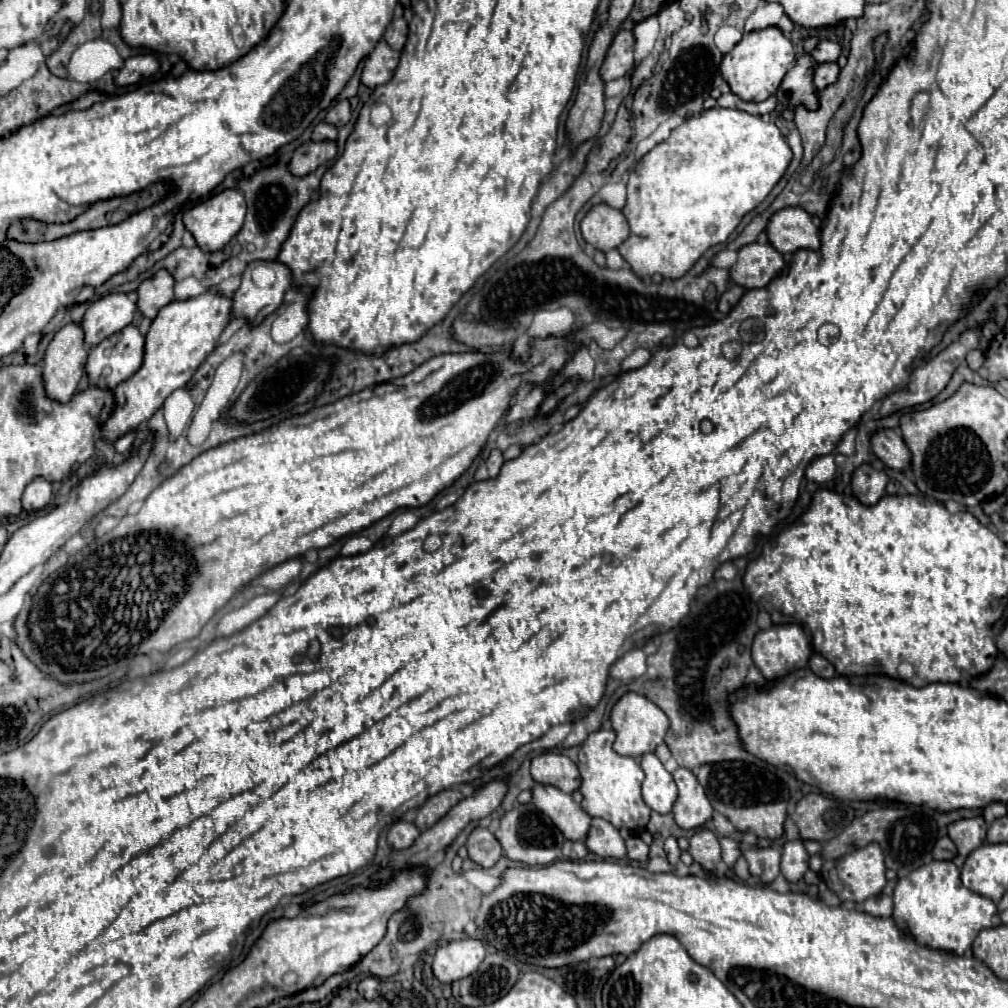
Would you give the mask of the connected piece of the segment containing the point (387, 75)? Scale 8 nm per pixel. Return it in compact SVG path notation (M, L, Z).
M381 40L365 60L361 82L369 88L387 84L393 78L395 68L399 66L399 58L401 58L401 54L397 50L391 50L387 46L387 42Z

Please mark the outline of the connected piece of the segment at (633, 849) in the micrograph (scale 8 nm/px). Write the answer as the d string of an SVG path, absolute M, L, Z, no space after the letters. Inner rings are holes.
M631 836L625 840L627 844L627 856L631 860L637 860L637 862L647 862L649 860L649 846L639 838L639 836Z

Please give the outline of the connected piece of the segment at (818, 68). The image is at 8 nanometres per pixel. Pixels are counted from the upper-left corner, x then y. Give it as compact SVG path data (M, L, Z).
M823 62L823 64L815 64L815 74L813 74L813 84L817 90L827 88L829 84L833 84L839 76L839 66L835 62Z

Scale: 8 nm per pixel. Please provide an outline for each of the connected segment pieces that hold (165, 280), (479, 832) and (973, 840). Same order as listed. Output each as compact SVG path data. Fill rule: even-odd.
M161 268L155 276L143 280L141 286L137 288L139 312L143 316L155 318L157 312L173 300L173 288L175 288L175 278L165 268Z
M475 828L467 840L469 858L481 868L491 868L501 858L501 846L487 828Z
M981 816L965 818L949 826L949 838L955 842L961 856L967 856L971 850L979 848L985 842L987 824Z

